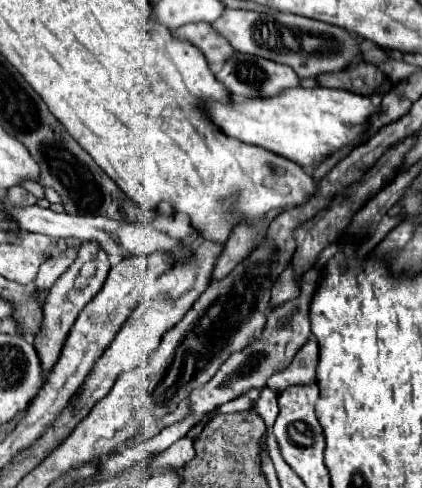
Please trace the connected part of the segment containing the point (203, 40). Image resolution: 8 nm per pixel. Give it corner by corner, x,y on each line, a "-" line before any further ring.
203,21
179,27
177,31
173,31
173,37
195,45
205,55
213,73
217,73
221,69
221,65
235,53
235,49
229,45
229,41
225,37
221,37
219,33
215,33
211,29
211,25
203,23

